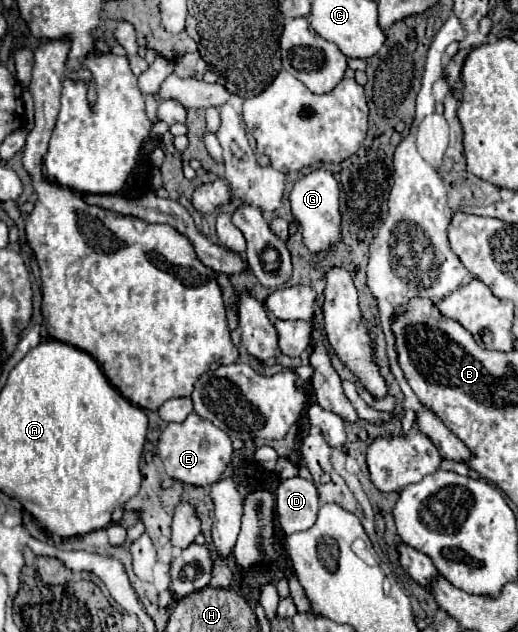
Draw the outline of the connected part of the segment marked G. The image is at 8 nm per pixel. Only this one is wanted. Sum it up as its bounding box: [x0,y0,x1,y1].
[291,169,341,255]

